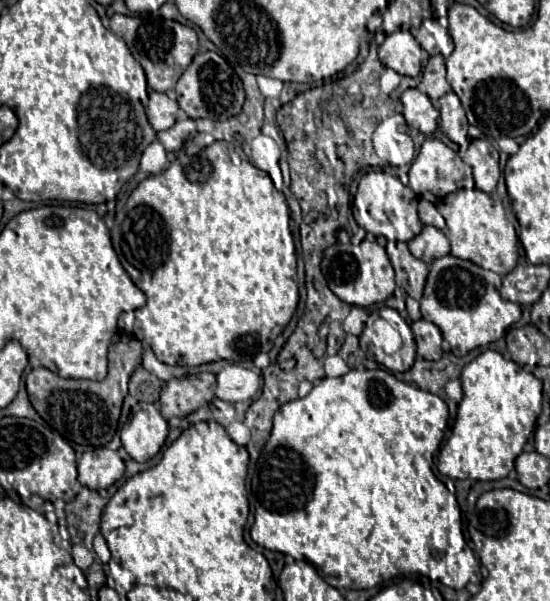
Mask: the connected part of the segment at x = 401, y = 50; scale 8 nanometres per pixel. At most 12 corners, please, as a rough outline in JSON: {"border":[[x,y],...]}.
{"border":[[408,30],[386,36],[380,62],[418,76],[422,48]]}

